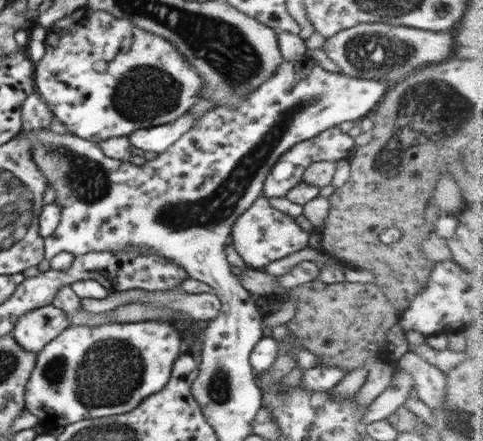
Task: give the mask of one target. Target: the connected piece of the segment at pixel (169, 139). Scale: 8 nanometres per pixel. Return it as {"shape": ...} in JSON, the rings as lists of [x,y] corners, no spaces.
{"shape":[[[185,112],[175,121],[150,127],[149,129],[138,129],[131,133],[129,140],[131,145],[143,149],[145,152],[161,154],[172,146],[184,133],[187,133],[197,119],[189,112]]]}

